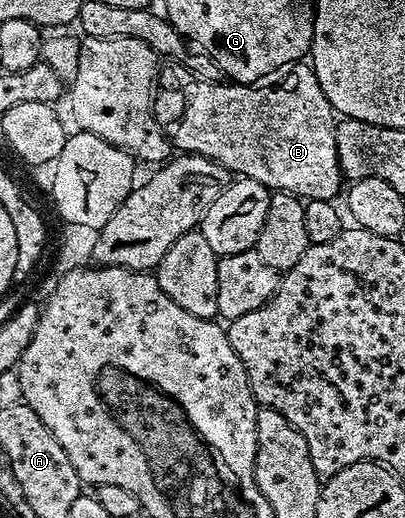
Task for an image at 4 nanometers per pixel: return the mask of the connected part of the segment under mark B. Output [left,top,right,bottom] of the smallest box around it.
[154,63,344,201]

